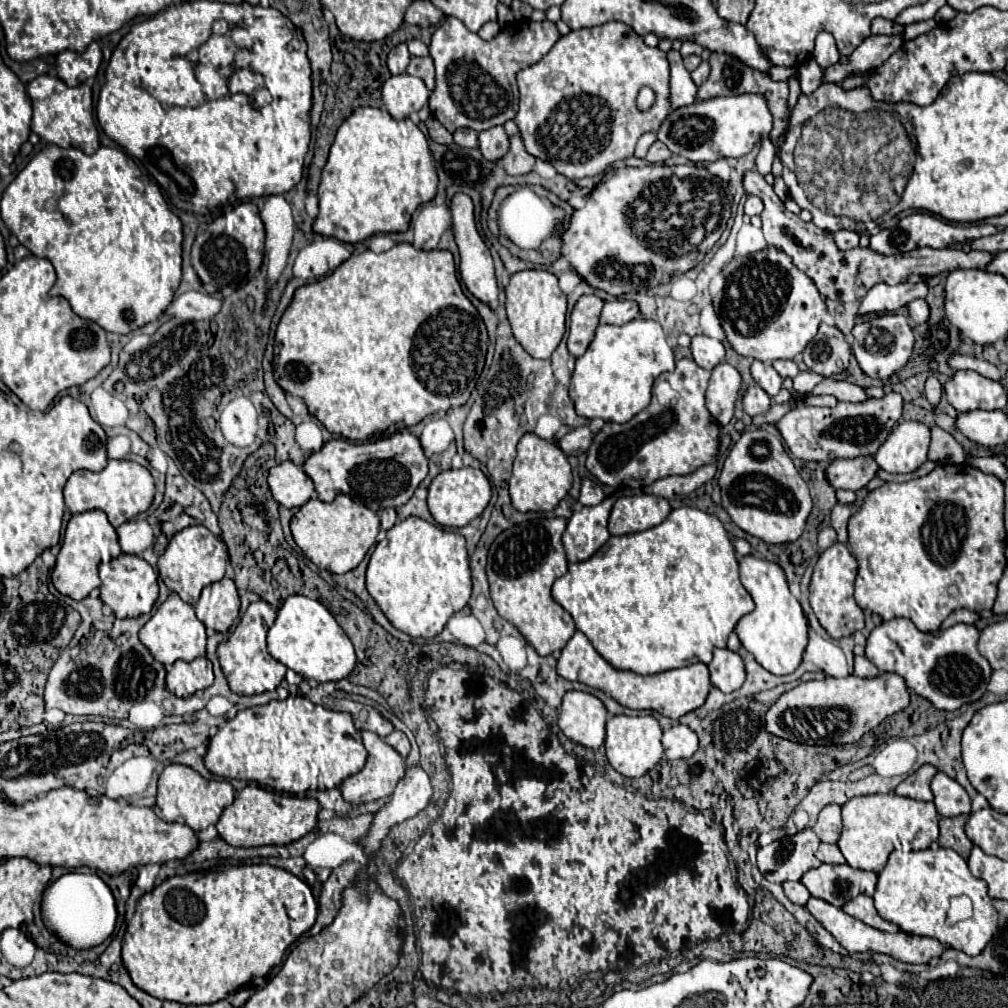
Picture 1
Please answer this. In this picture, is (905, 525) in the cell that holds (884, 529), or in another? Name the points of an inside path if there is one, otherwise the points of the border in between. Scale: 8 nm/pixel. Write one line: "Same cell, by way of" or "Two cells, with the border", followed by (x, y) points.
Same cell, by way of (894, 526)

